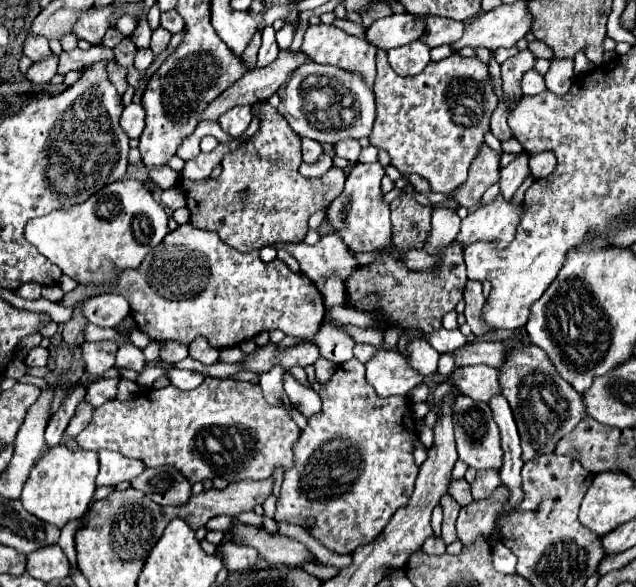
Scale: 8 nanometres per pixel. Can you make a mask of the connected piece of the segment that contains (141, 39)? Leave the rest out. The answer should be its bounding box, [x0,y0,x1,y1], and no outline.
[132,16,152,48]

